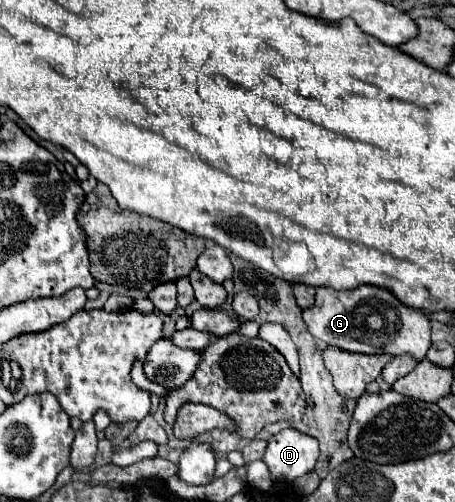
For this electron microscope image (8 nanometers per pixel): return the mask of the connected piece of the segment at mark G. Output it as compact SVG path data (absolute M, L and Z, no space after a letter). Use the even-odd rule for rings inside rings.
M361 285L349 291L335 291L329 287L315 287L315 303L303 309L305 327L319 341L353 353L365 355L401 355L411 353L417 361L425 359L431 345L431 321L421 309L403 305L393 293L375 285ZM385 303L385 305L367 305Z

